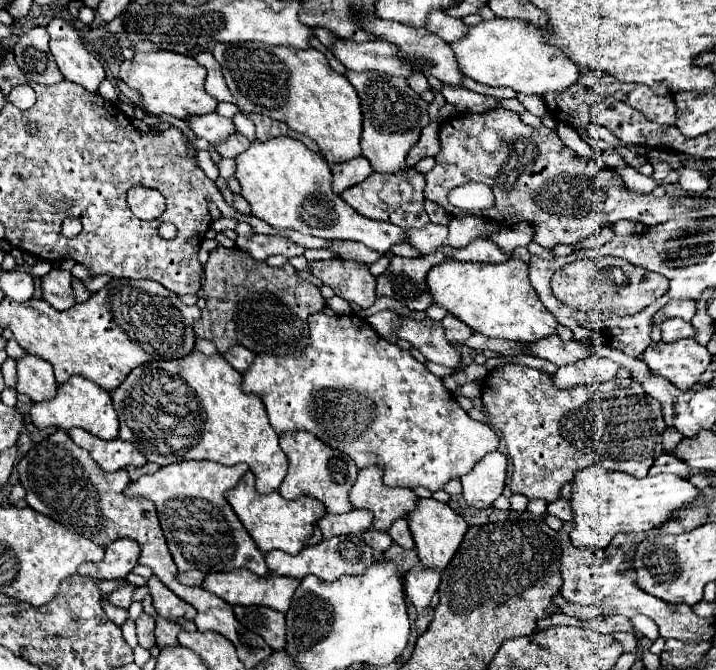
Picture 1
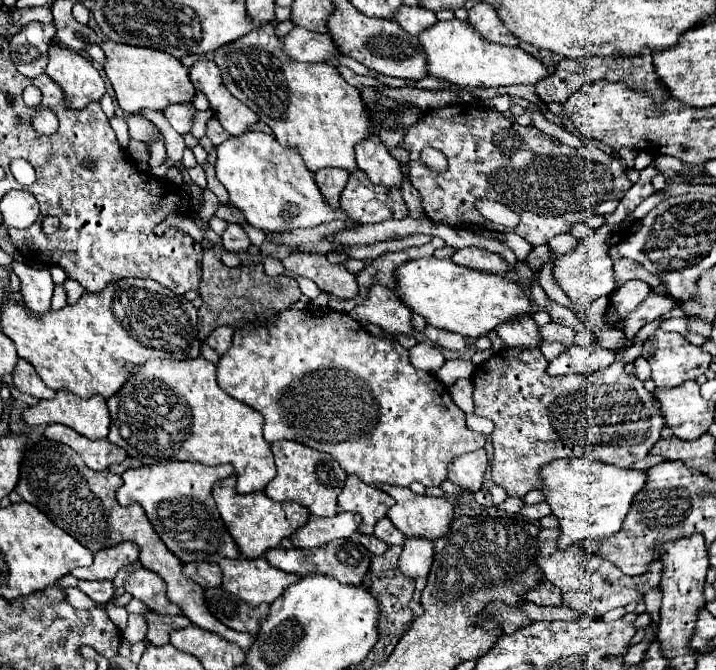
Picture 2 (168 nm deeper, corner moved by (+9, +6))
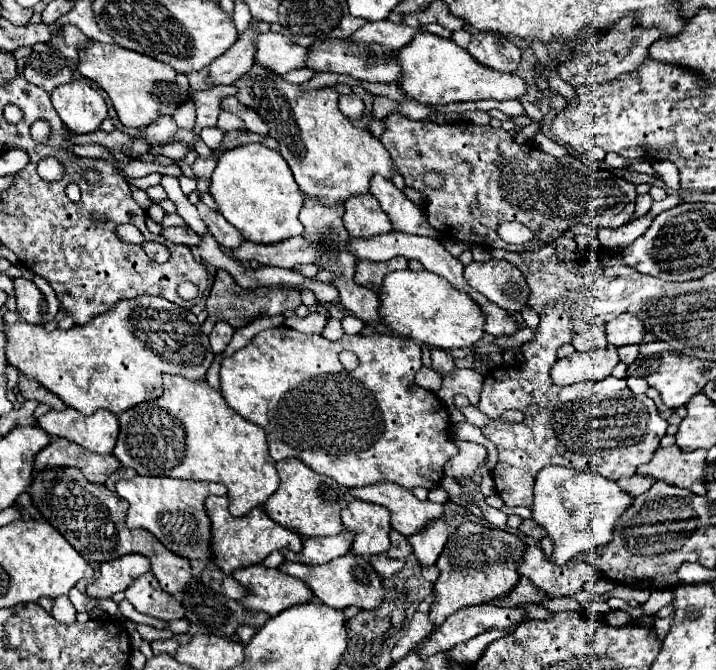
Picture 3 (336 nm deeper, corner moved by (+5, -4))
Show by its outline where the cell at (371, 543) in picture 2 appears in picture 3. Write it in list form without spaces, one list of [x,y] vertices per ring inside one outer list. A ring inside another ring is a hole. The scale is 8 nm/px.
[[[382,554],[382,556],[372,556],[372,558],[370,558],[370,564],[374,566],[374,570],[376,570],[382,578],[390,578],[392,574],[396,574],[396,572],[400,572],[400,570],[404,568],[404,562],[392,560],[392,558],[388,558],[386,554]]]

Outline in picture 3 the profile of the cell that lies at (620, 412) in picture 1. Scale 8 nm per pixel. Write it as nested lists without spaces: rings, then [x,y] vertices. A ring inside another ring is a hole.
[[[550,304],[540,318],[534,338],[522,346],[524,366],[498,366],[484,378],[478,410],[490,416],[492,422],[482,434],[496,444],[498,464],[492,476],[506,506],[530,508],[534,478],[550,464],[598,472],[608,480],[630,478],[640,464],[652,458],[666,434],[668,424],[658,414],[654,402],[646,394],[634,394],[624,378],[608,376],[600,382],[556,386],[550,380],[550,368],[556,360],[556,350],[571,340],[570,314],[564,304]],[[506,410],[520,410],[524,420],[518,424],[500,422],[498,418]]]

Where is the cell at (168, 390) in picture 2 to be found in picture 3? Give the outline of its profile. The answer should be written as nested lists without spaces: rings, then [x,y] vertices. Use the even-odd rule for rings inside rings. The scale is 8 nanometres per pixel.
[[[164,376],[164,394],[160,400],[150,404],[138,404],[120,414],[120,436],[114,448],[114,456],[124,464],[134,468],[140,476],[168,476],[180,480],[198,480],[198,482],[220,482],[228,488],[230,514],[244,516],[252,508],[262,506],[280,484],[274,460],[268,454],[266,432],[240,414],[232,412],[222,394],[208,386],[208,382],[192,382],[180,376]]]

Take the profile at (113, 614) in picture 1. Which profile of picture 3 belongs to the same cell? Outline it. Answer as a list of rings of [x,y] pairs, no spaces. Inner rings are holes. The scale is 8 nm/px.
[[[68,596],[56,598],[50,614],[52,614],[58,622],[62,622],[62,624],[72,624],[72,622],[76,622],[76,610],[72,608],[72,602],[68,600]]]

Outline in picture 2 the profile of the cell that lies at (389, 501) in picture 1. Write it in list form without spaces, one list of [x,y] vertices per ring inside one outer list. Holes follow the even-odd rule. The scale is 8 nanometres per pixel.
[[[350,474],[338,496],[338,506],[348,512],[358,512],[362,516],[358,532],[372,534],[376,522],[386,516],[390,506],[394,506],[394,500],[380,488],[370,486],[362,482],[358,476]]]

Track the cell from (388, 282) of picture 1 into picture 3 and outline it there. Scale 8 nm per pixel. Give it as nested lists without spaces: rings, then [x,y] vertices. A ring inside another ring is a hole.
[[[396,256],[394,260],[388,262],[370,262],[370,260],[358,260],[356,262],[356,272],[354,272],[354,282],[366,288],[374,288],[380,290],[382,288],[382,280],[386,274],[396,272],[396,270],[404,270],[408,268],[408,260]]]

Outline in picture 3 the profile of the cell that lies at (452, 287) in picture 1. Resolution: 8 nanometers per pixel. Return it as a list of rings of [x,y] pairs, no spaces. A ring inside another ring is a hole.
[[[402,270],[402,272],[392,272],[384,278],[384,286],[378,292],[380,300],[380,318],[382,322],[392,330],[398,332],[400,336],[412,338],[416,344],[428,344],[436,348],[462,348],[462,346],[474,346],[482,336],[484,336],[484,316],[480,316],[480,308],[468,300],[462,292],[456,292],[444,278],[432,274],[432,272],[412,272],[412,270]]]

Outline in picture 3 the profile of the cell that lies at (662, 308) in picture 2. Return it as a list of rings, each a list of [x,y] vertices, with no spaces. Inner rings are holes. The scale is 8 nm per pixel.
[[[620,314],[604,324],[604,334],[608,344],[616,348],[626,344],[640,344],[644,336],[644,326],[640,324],[640,320],[636,320],[636,316]]]

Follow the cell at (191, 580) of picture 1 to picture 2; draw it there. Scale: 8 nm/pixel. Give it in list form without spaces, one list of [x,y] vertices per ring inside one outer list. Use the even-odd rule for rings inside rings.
[[[194,562],[194,564],[184,564],[182,574],[190,580],[194,580],[196,584],[200,584],[202,588],[216,588],[222,582],[222,574],[218,564],[210,564],[210,562]]]

